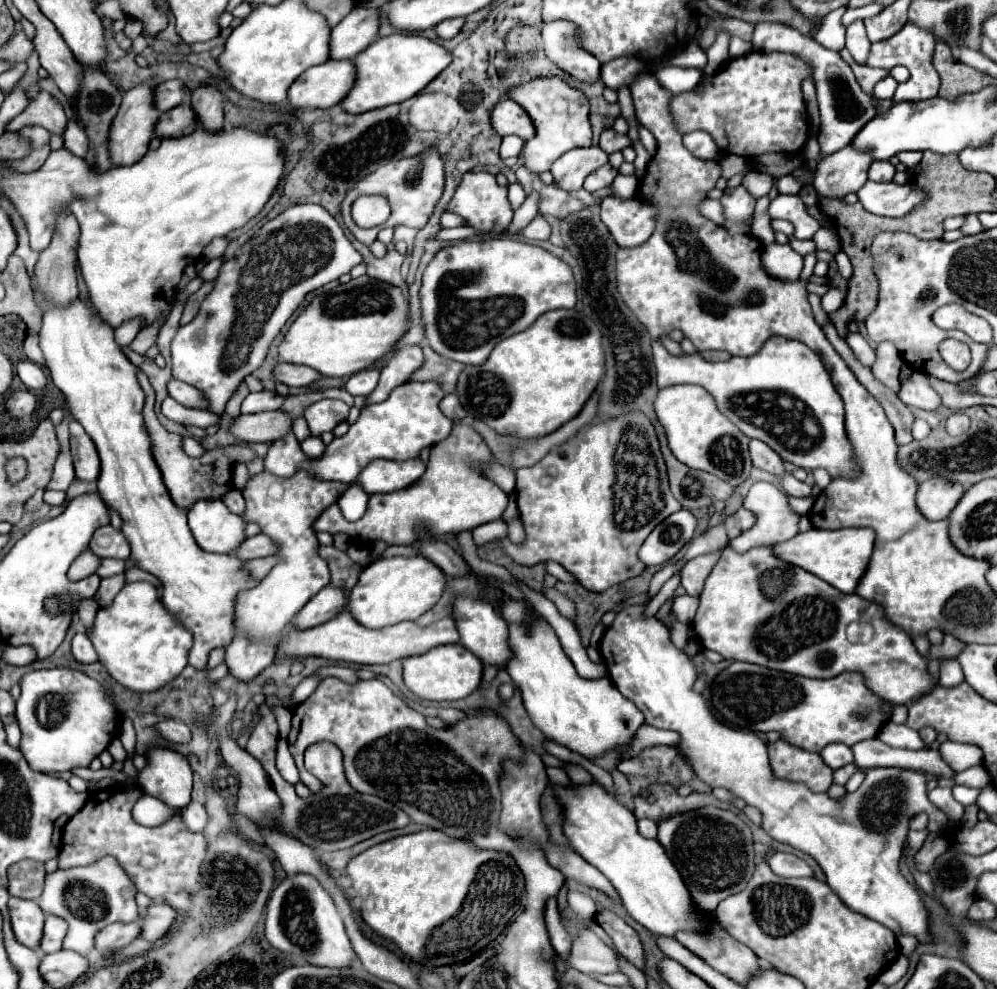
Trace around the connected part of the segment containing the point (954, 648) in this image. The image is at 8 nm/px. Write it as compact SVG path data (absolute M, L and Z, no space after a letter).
M945 634L941 646L931 646L929 656L931 658L955 658L965 648L965 642L953 638L951 634Z

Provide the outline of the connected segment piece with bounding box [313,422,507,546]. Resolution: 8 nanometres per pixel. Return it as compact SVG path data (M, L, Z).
M457 422L443 442L431 448L431 458L425 474L403 490L395 490L389 494L371 494L369 508L365 516L357 522L347 522L339 512L337 504L329 506L325 514L317 518L313 528L317 532L329 534L347 534L351 544L373 546L375 542L385 542L387 546L395 544L415 544L419 532L445 534L445 532L463 532L471 530L479 524L497 520L503 516L507 508L507 494L483 478L477 470L471 468L473 462L489 462L491 452L483 438L471 428Z

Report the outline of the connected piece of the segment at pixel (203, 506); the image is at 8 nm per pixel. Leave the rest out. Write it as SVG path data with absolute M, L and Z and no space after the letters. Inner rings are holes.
M219 498L195 502L193 510L187 514L187 520L195 542L205 552L229 554L245 540L243 518L229 512Z

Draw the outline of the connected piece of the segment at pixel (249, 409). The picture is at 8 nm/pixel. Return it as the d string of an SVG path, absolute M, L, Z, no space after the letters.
M257 392L257 394L249 394L243 404L241 404L241 414L257 414L257 412L269 412L269 410L279 410L283 404L283 396L275 394L275 392Z

